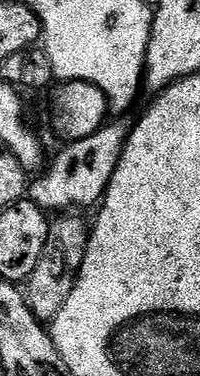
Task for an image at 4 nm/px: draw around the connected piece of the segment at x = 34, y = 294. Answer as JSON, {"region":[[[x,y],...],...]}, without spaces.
{"region":[[[59,216],[47,227],[45,248],[41,248],[41,256],[37,259],[37,268],[25,283],[27,306],[33,316],[42,324],[49,324],[61,312],[61,304],[69,300],[69,292],[73,292],[73,284],[77,284],[77,276],[81,272],[81,264],[85,260],[88,223],[83,223],[79,216]]]}

